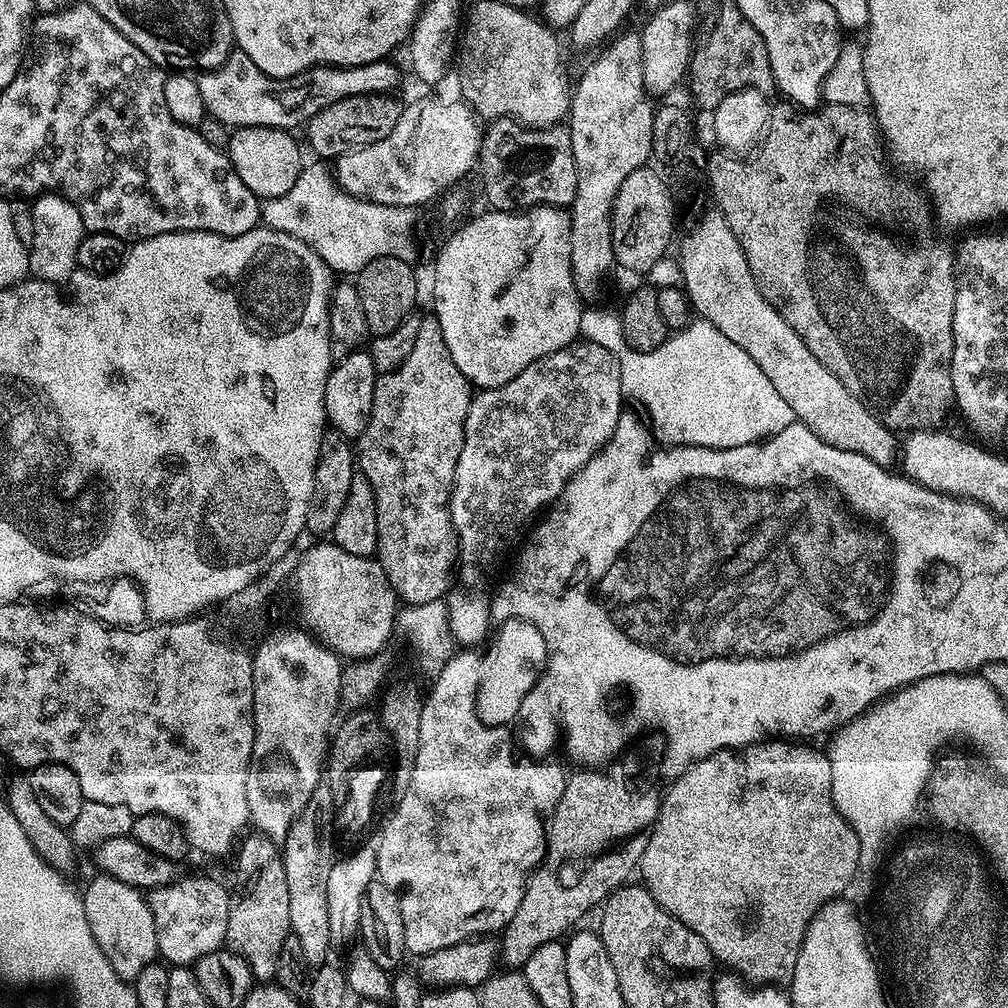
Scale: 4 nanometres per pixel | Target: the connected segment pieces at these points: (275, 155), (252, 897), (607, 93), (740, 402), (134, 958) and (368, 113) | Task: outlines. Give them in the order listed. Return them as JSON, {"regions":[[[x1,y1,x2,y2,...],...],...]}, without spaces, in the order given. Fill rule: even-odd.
{"regions":[[[250,126,238,128,232,132,232,137,226,149,228,161,232,163,233,170,250,186,253,194,261,201,277,198,294,186,300,171,300,148,291,131,283,128,267,128,266,126]],[[263,834,245,835,239,845,240,854,236,860,236,892,231,893,228,902,226,922,226,944,231,951,239,954,250,966,253,977,260,982,272,982,278,970,278,954,282,954,282,942,292,931,290,926,290,890,286,886,286,866,282,848,277,841]],[[634,31,618,40,613,39,608,49,585,70,580,81,575,82,571,93,570,115,566,127,572,139,574,166,578,170,578,190,570,205,572,230,570,232,570,262,574,286,581,301,596,302,612,268,617,267,614,258,614,234,612,233,612,207,614,198,626,177,634,170,645,167,652,154,653,101,644,90,642,74,642,42]],[[588,306,581,311,580,336,615,354,620,363,625,397,634,396,648,410,647,419,651,429,661,441,672,446,693,444,707,448,759,444,769,436,786,430,786,426,796,420,794,410,790,410,790,405,782,399,782,394,774,390,770,378,766,378,766,374,758,370,758,362,754,362,754,358,750,358,750,354,746,354,742,346,734,346,734,342,730,342,730,338,726,338,726,334,722,334,722,330,718,330,710,322,693,319,687,328,669,335,662,346,649,352,636,352,622,334,619,315,615,311,607,312,604,308,596,307,600,306]],[[147,899,143,900,82,900,90,932,102,954,118,974,144,971,159,955,157,930]],[[371,92,358,94,354,98,342,98,326,110,318,110,314,118,308,121,308,144,320,158,339,158,347,156,356,148,364,148,368,144,378,142,398,126,398,118,404,112,404,104,395,100,395,95,387,92]]]}

